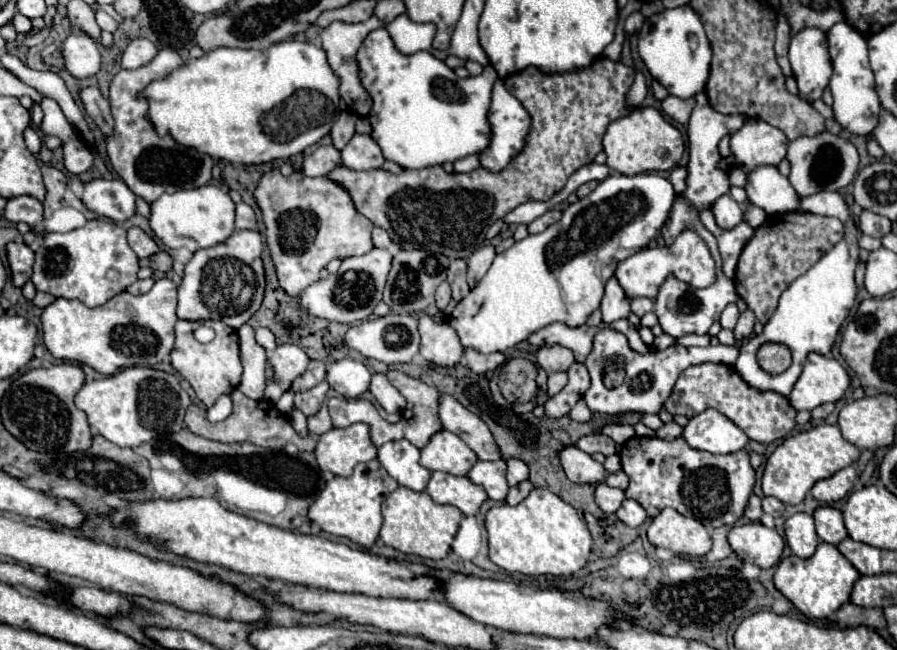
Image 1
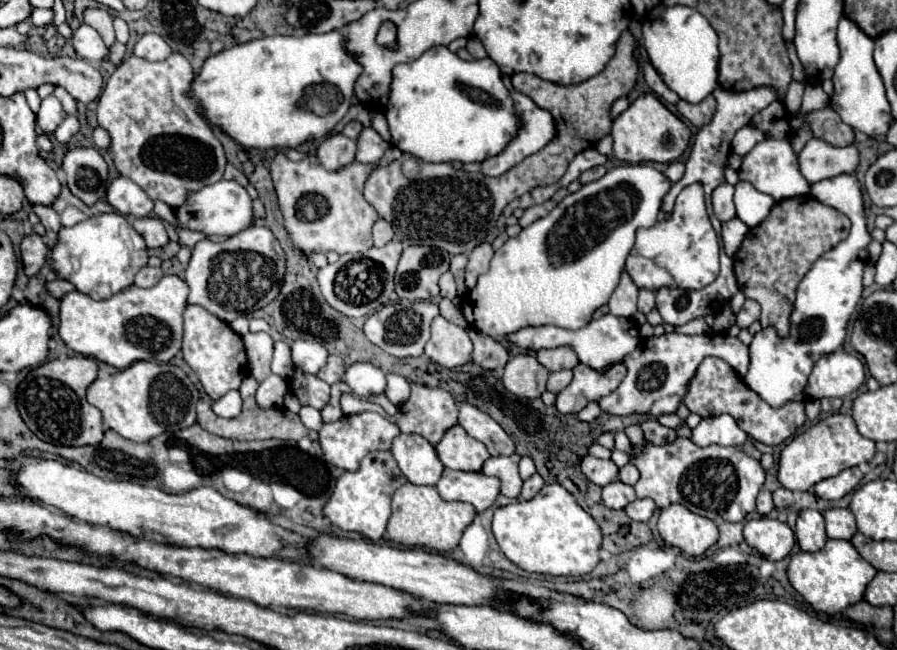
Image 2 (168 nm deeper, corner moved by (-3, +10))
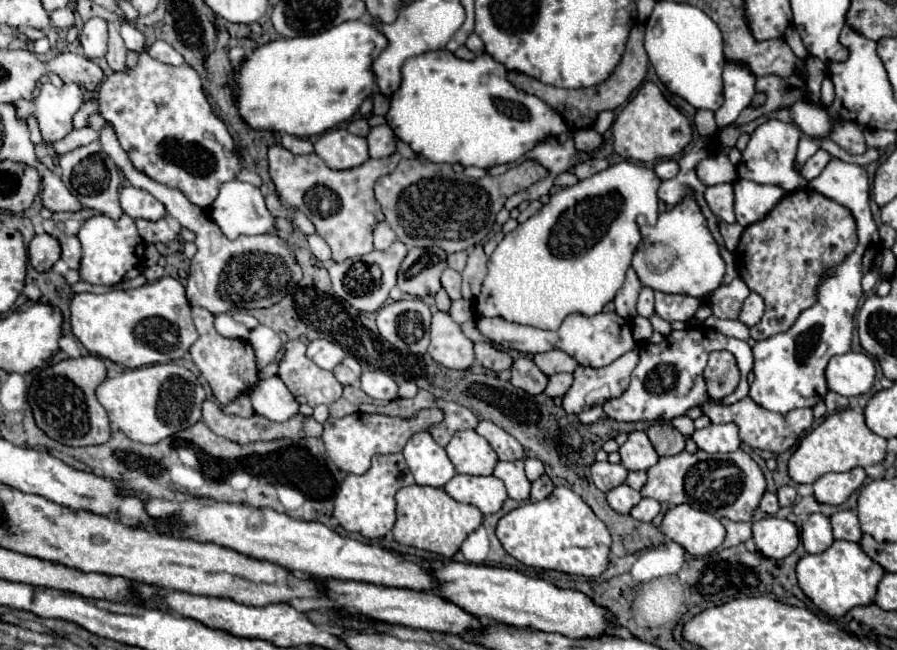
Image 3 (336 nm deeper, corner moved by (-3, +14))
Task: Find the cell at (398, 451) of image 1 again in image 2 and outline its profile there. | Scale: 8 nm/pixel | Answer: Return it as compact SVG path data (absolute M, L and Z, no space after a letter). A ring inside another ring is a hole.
M397 435L393 439L391 453L403 475L413 485L435 485L443 473L443 463L439 461L433 445L421 435Z

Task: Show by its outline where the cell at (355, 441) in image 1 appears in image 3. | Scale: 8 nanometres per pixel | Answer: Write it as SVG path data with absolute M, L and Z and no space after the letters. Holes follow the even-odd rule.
M421 409L417 417L401 419L401 417L389 417L389 415L367 415L367 413L353 413L349 417L329 417L323 423L323 435L321 439L325 443L327 455L331 461L345 473L363 475L371 467L371 459L375 455L389 455L389 453L401 453L405 443L413 433L429 431L429 427L443 421L441 409Z

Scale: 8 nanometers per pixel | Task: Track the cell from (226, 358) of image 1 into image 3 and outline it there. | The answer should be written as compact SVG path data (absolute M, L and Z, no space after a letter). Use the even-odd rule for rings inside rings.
M193 307L193 321L199 331L199 339L193 343L189 349L193 363L201 371L201 375L209 381L213 395L223 407L233 403L239 395L249 393L259 383L259 369L255 363L255 353L253 347L247 341L241 339L225 339L221 337L215 327L213 327L213 315L207 309Z

